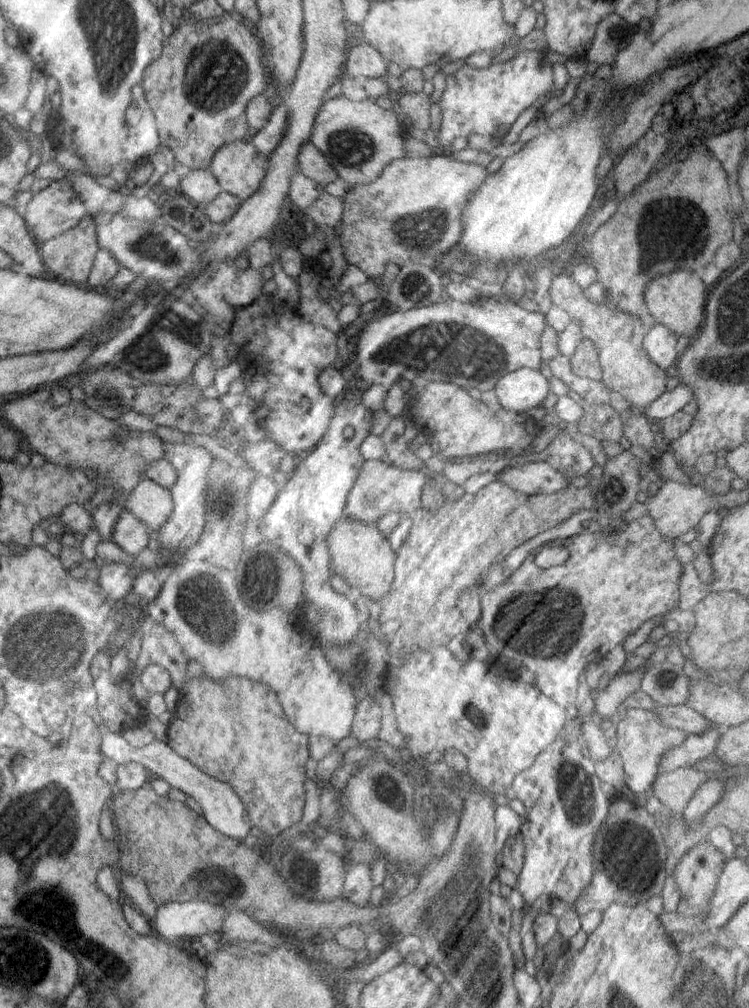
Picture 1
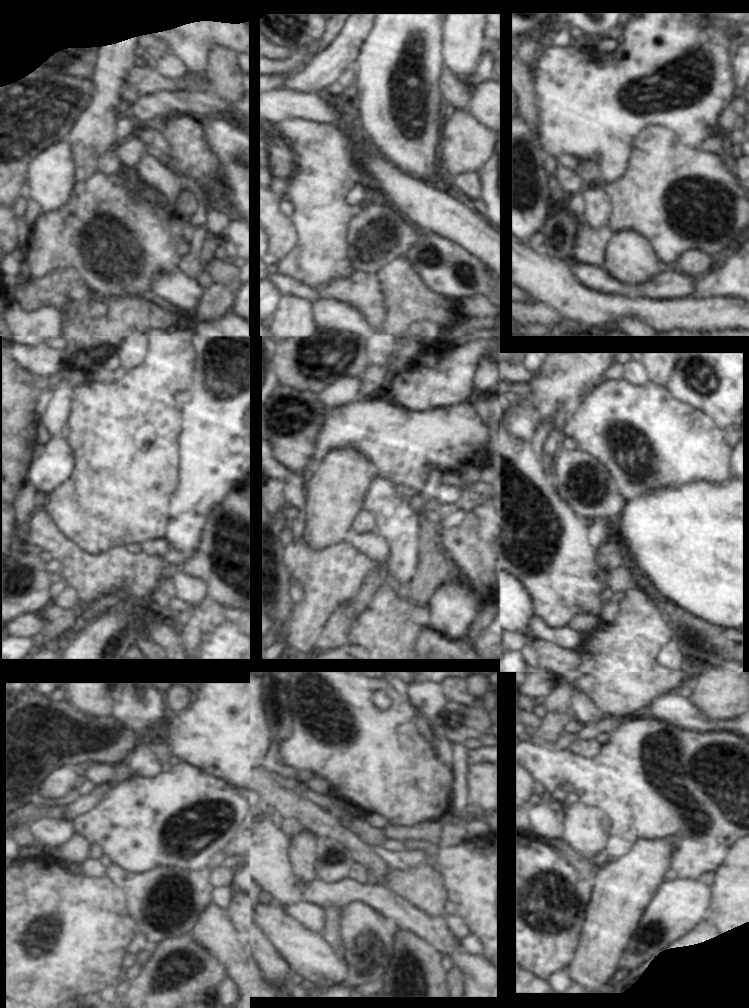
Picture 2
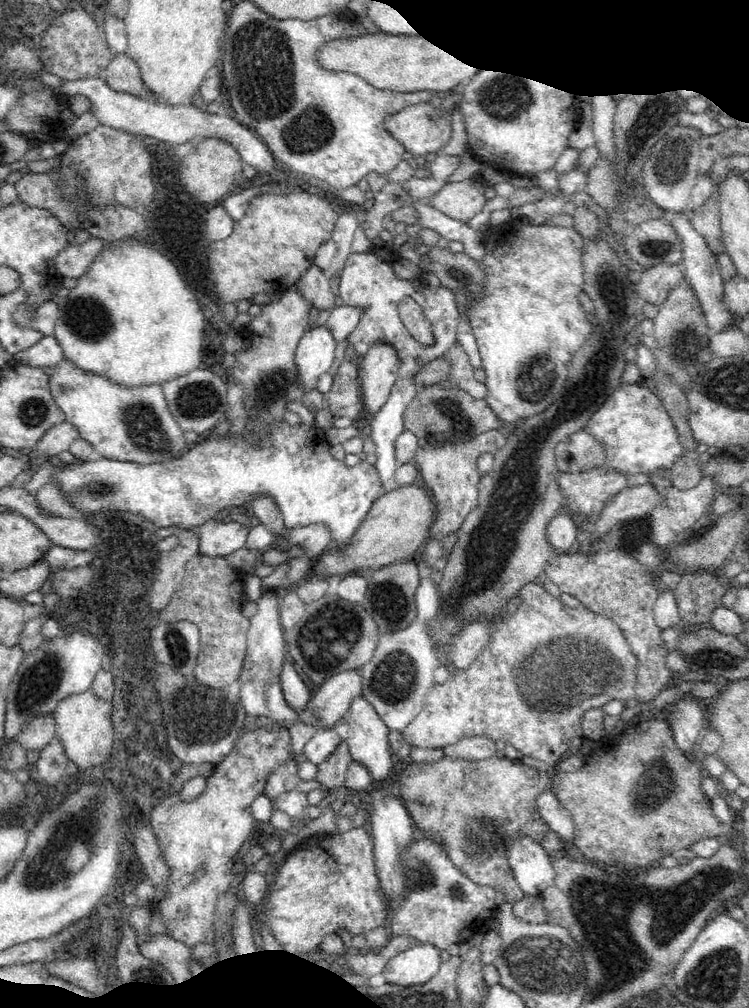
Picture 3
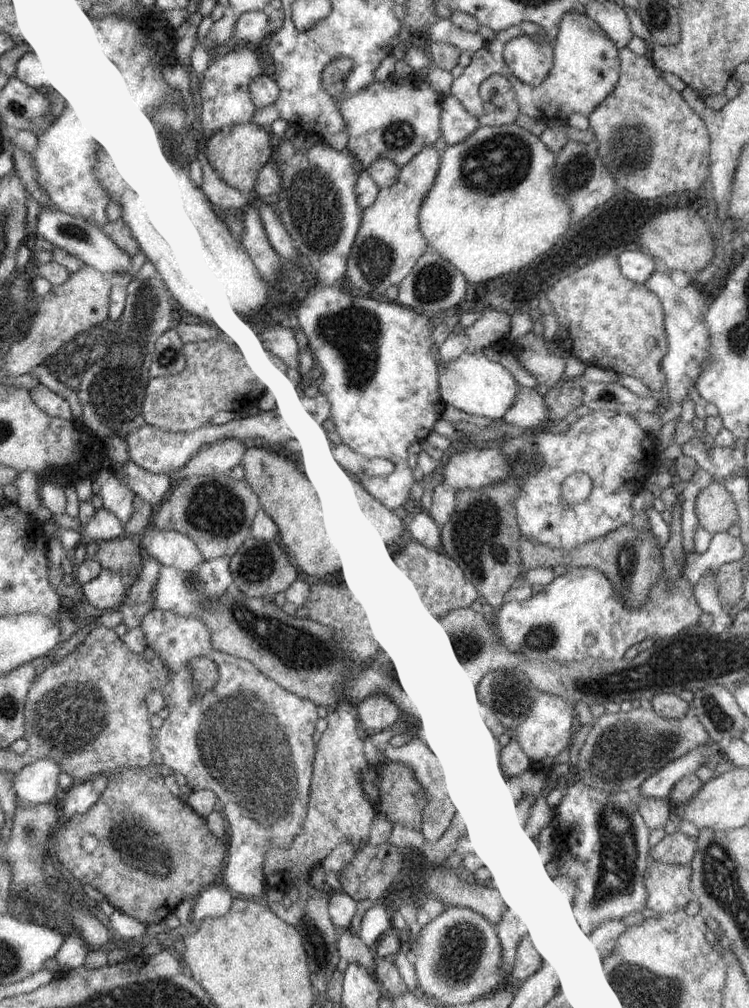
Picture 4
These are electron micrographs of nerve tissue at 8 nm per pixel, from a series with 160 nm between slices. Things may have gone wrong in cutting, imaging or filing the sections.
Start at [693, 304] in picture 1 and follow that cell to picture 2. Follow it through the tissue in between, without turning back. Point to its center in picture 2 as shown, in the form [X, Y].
[724, 692]

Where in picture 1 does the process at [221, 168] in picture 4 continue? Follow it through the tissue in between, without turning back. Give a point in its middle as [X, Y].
[240, 168]

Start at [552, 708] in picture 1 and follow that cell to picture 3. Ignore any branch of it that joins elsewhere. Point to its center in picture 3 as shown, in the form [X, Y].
[634, 427]

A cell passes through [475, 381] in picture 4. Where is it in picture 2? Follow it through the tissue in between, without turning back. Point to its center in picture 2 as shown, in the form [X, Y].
[507, 606]

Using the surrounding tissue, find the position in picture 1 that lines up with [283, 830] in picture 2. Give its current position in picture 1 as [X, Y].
[629, 720]

